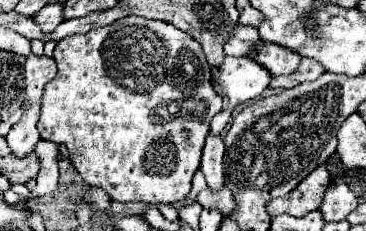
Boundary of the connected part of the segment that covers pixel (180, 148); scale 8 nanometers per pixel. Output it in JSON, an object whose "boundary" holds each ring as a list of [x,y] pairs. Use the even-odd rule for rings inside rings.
{"boundary":[[[126,16],[98,30],[90,30],[86,34],[76,34],[60,40],[54,48],[54,60],[58,64],[58,74],[54,80],[46,84],[46,90],[42,92],[42,106],[40,106],[40,120],[38,120],[38,132],[42,140],[64,144],[68,148],[70,162],[84,178],[84,182],[90,186],[104,188],[114,202],[144,202],[150,206],[158,206],[158,204],[174,204],[184,200],[192,188],[192,176],[200,166],[204,140],[206,140],[206,134],[210,132],[210,122],[222,110],[222,96],[212,86],[212,72],[202,52],[202,46],[194,38],[190,38],[184,30],[178,30],[170,22],[148,20],[142,16]]]}

